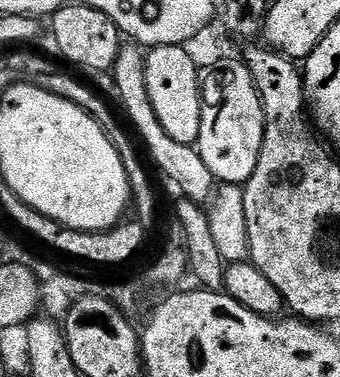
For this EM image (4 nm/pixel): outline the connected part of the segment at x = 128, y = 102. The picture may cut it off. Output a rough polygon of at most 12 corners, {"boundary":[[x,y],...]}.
{"boundary":[[120,47],[122,115],[152,162],[194,204],[217,191],[198,147],[173,142],[149,102],[144,49]]}

